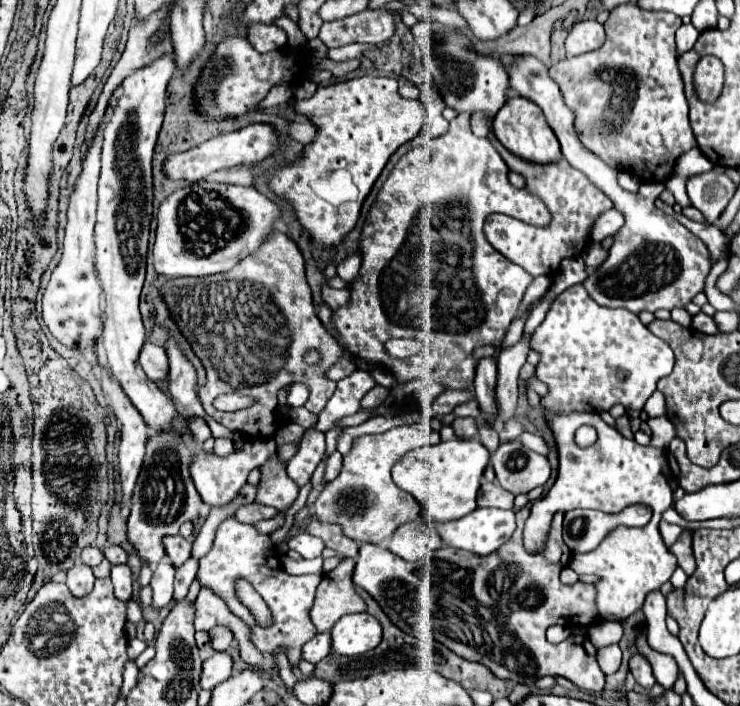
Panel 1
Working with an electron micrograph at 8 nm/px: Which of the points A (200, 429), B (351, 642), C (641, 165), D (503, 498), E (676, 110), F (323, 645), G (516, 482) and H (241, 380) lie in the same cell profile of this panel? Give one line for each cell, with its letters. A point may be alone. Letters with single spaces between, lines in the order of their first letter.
A
B
C E
D
F
G
H

